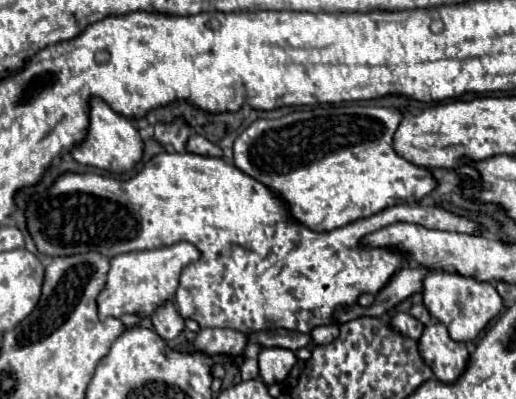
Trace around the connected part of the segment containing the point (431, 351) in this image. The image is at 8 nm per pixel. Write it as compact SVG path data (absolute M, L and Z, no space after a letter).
M435 321L427 325L417 343L419 355L439 381L453 383L463 375L469 361L469 349L465 343L453 341L443 323Z

